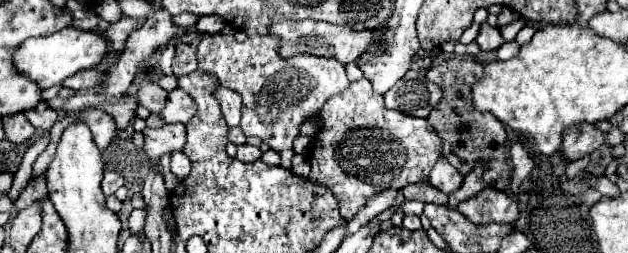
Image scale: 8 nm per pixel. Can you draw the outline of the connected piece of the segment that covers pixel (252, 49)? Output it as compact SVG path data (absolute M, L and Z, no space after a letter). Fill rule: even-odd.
M205 35L197 47L197 69L209 75L215 75L219 85L237 91L243 97L243 117L241 129L245 135L257 135L265 145L275 149L281 155L281 167L291 169L293 157L293 139L301 133L299 127L311 117L317 115L319 107L339 91L349 87L349 79L345 75L345 67L335 59L315 57L315 55L297 55L291 59L281 59L277 55L277 37L249 37L243 43L235 41L233 35Z

